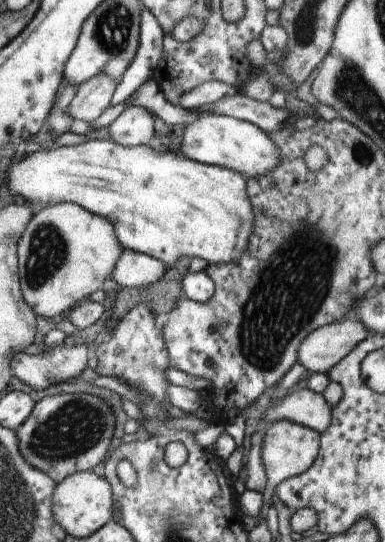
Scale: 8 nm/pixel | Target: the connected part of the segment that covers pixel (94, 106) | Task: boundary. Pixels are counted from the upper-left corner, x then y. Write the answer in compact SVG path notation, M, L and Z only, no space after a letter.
M98 73L90 77L78 85L75 95L66 107L66 112L72 119L91 123L110 105L117 84L118 81L106 73Z

